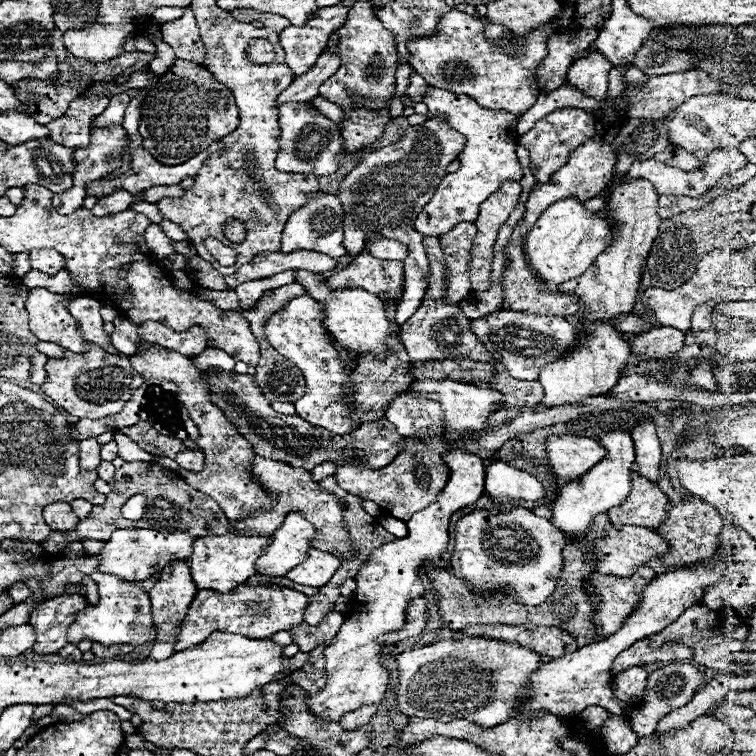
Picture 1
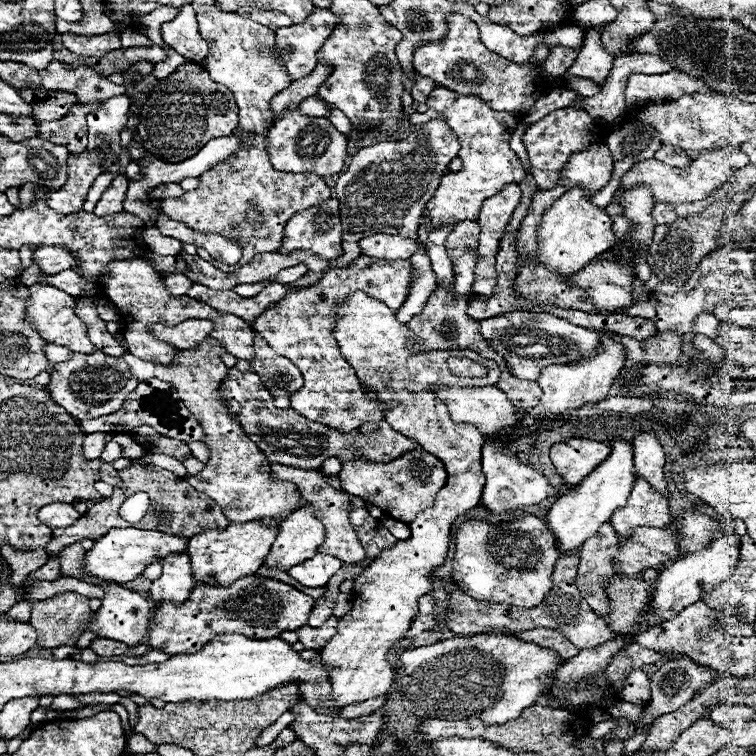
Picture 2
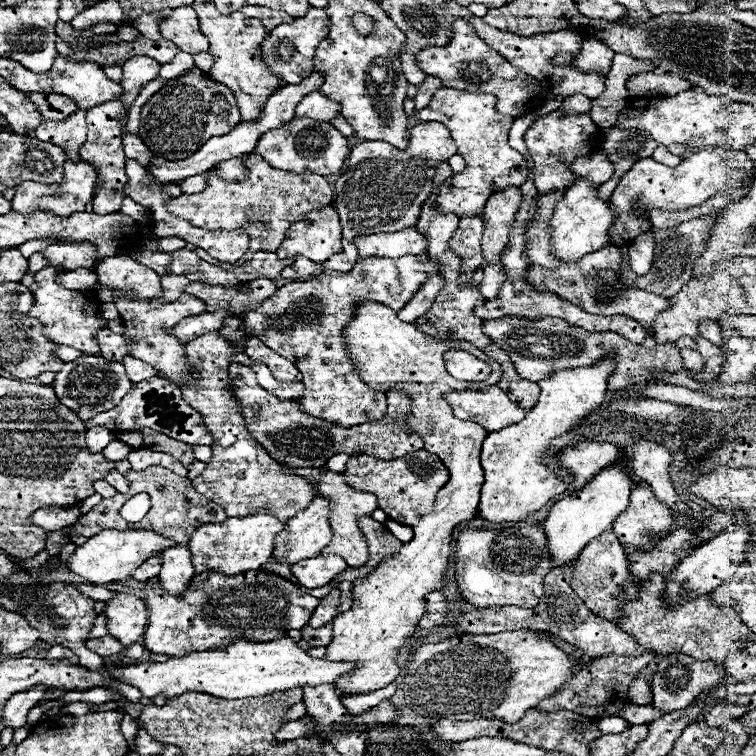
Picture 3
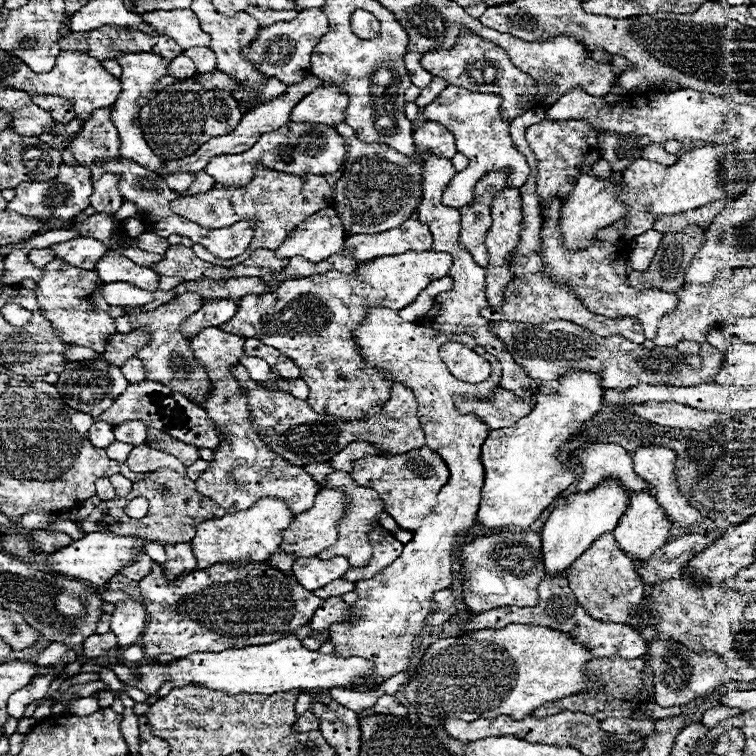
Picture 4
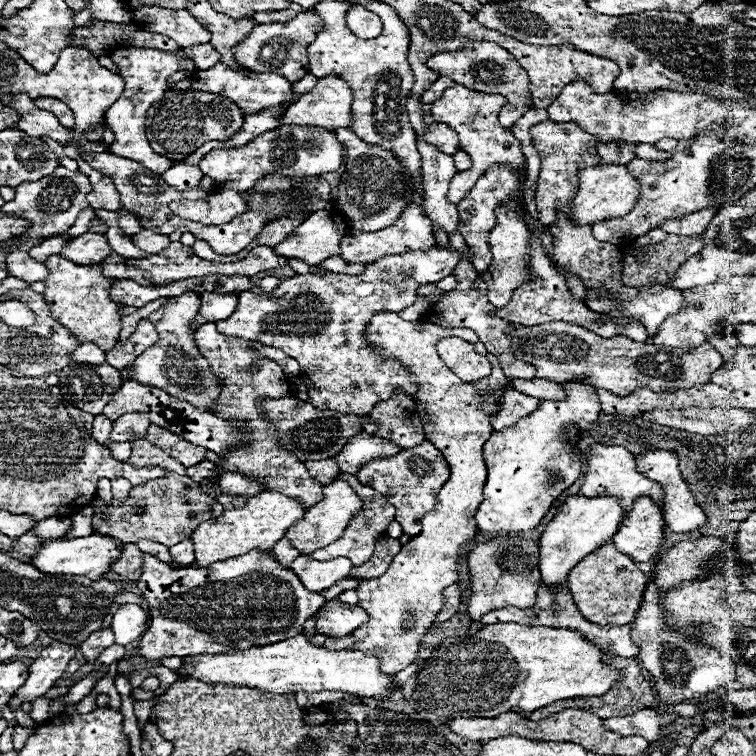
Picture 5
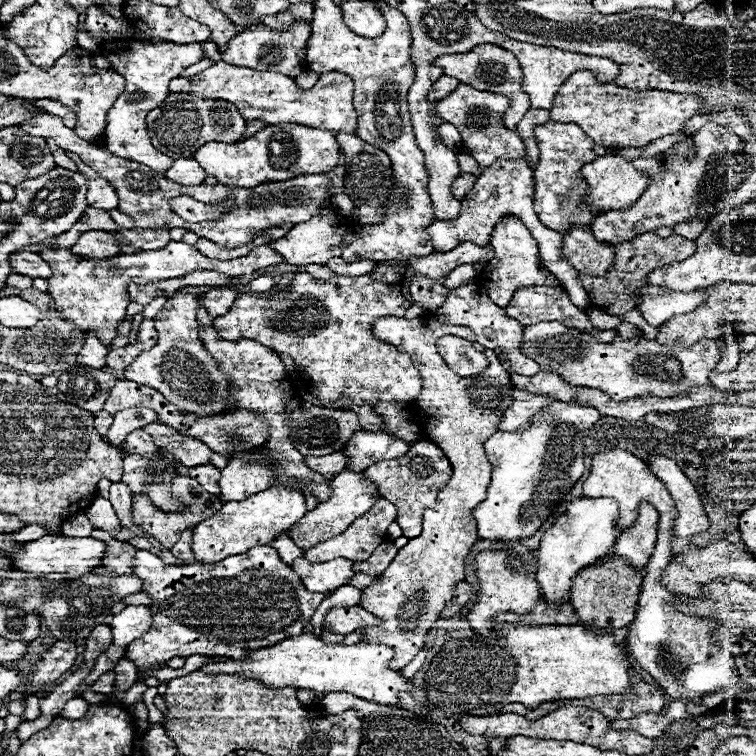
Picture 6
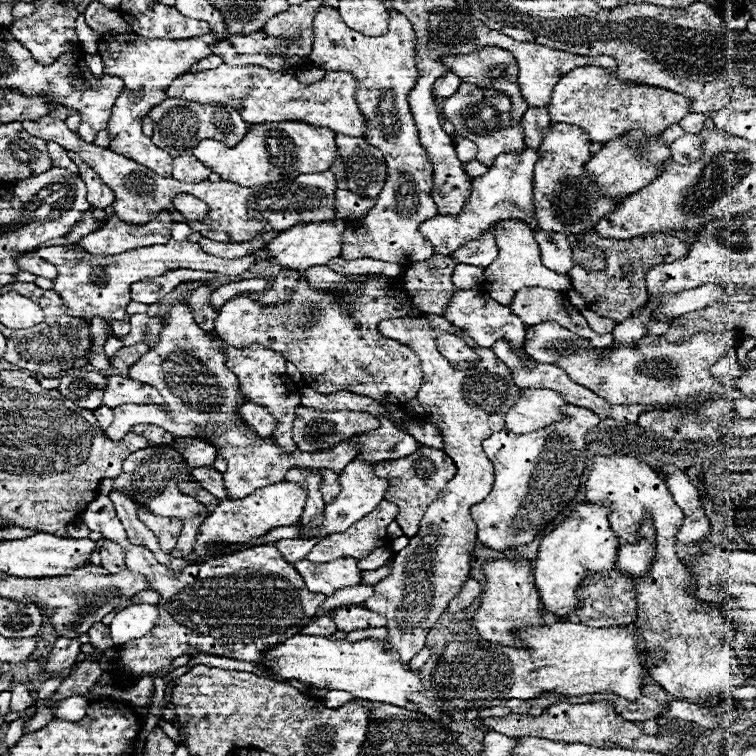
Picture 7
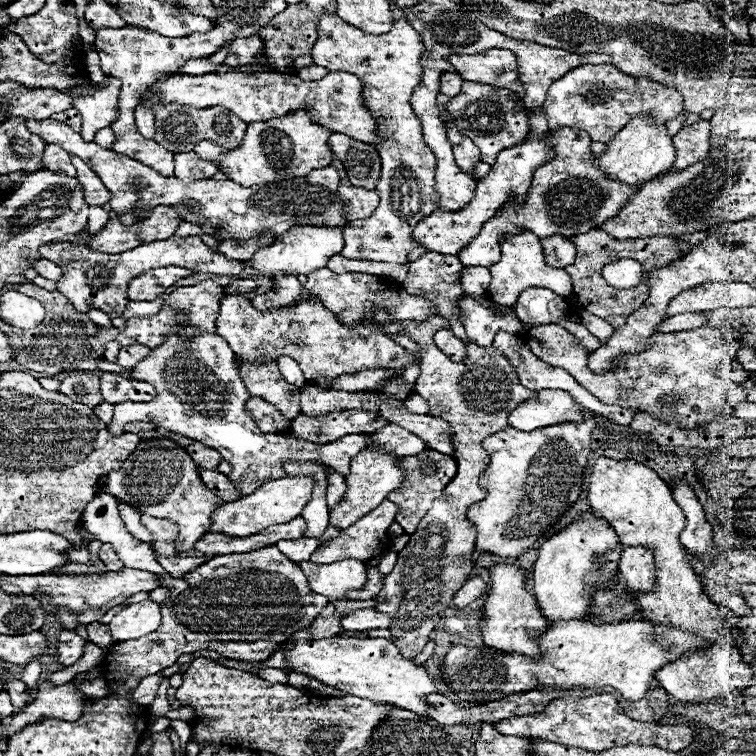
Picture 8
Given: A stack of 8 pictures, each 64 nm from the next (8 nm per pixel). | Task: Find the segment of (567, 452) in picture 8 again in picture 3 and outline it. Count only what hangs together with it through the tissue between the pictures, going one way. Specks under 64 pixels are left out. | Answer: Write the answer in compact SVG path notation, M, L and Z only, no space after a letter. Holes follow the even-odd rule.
M610 356L588 368L568 368L554 372L548 380L540 380L542 388L538 404L518 424L486 436L482 446L482 468L486 480L482 484L480 516L492 524L526 522L534 512L546 506L556 494L568 488L568 480L560 478L544 464L544 454L552 440L570 432L592 410L600 408L606 398L608 374L612 372Z

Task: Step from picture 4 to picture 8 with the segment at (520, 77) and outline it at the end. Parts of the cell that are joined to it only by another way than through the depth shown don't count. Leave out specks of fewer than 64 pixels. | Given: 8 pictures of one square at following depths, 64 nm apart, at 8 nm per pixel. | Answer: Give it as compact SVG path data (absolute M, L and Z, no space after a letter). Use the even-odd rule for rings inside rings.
M494 48L480 54L452 54L448 62L456 66L456 72L468 82L508 88L520 98L524 96L524 86L518 76L518 60L512 50Z

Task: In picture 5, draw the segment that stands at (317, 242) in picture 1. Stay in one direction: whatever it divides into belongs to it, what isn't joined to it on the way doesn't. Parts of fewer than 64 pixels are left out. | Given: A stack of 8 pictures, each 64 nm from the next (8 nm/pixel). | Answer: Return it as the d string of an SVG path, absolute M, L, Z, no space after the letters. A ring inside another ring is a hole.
M318 210L310 214L288 238L274 246L274 252L288 260L302 260L318 266L326 258L340 256L340 240L348 232L348 224L334 210Z

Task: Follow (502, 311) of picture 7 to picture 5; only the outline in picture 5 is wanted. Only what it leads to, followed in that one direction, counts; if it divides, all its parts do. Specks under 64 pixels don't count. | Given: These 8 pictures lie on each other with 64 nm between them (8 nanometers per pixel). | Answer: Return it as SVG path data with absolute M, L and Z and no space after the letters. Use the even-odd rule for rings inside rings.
M460 262L456 266L456 272L458 276L458 286L450 292L444 292L444 298L436 304L436 308L432 306L426 314L426 320L428 322L436 322L438 326L460 326L460 328L470 328L478 334L480 342L488 348L488 352L496 354L496 356L502 356L502 354L512 354L512 374L506 374L508 382L512 382L512 378L532 378L536 376L536 368L526 364L526 362L520 362L514 358L514 352L502 352L502 350L510 350L512 348L512 336L510 336L510 330L512 330L512 322L508 320L502 320L502 318L496 318L496 314L492 314L496 308L488 302L488 296L486 296L486 284L480 276L480 272L472 266L472 262Z

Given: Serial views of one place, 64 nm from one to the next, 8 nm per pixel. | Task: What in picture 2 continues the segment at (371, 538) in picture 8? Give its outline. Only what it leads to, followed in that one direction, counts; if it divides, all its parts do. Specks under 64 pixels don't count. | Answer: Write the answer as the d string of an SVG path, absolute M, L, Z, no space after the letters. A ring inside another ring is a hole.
M270 464L270 466L272 466L272 476L274 478L284 478L284 480L296 482L300 486L300 492L308 500L308 504L316 506L316 516L326 526L326 542L322 544L320 552L336 556L346 564L362 564L366 560L366 552L360 546L360 540L358 540L358 536L356 536L356 532L350 524L350 518L348 518L350 516L350 494L330 486L326 482L328 476L320 474L318 470L302 470L302 468L292 468L292 466L284 466L284 464Z

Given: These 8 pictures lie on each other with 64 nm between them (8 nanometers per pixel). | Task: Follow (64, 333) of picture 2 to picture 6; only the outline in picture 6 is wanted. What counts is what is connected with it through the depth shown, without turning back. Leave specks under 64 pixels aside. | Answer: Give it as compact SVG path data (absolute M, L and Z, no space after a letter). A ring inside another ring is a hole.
M170 242L164 248L158 250L140 250L136 254L118 254L110 258L92 258L84 260L78 254L72 254L66 248L58 250L44 250L40 252L44 262L48 262L54 270L52 278L48 278L48 292L56 300L56 306L62 316L80 330L94 332L104 346L110 346L112 340L118 336L116 326L120 320L126 318L126 306L128 306L128 292L126 288L134 282L158 282L164 278L176 278L184 276L194 270L214 270L226 276L242 276L242 274L252 274L264 266L274 266L280 264L280 256L270 250L270 246L258 246L254 248L248 256L244 258L234 258L234 260L212 260L202 256L194 246L184 244L184 242Z

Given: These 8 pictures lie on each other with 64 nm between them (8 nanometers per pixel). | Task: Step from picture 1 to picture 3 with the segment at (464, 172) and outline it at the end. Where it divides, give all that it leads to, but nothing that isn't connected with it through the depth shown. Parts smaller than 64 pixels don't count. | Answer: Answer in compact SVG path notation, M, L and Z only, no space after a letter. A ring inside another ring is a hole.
M440 88L430 104L417 111L415 117L422 121L442 122L458 144L458 154L464 156L466 168L452 174L444 188L440 188L436 208L456 212L460 218L466 214L480 214L486 198L508 186L522 186L528 178L528 166L520 152L508 146L508 130L512 118L496 110L496 96L482 92L464 92L456 88Z

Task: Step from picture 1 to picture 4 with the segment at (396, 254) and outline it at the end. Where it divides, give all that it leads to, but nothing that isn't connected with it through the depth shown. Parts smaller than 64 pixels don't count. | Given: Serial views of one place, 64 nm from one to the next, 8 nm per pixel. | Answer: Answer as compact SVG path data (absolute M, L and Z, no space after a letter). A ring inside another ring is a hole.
M414 212L398 228L378 234L354 234L344 240L344 250L354 254L356 262L366 262L380 256L404 254L408 250L432 250L432 234L428 224L418 220Z

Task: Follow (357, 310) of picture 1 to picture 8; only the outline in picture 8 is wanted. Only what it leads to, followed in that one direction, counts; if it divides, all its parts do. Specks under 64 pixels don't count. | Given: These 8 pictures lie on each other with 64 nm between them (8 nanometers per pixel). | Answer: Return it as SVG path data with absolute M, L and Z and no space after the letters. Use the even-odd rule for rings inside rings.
M432 315L422 322L392 322L388 332L406 332L411 340L420 344L420 378L414 386L416 394L430 402L430 414L436 414L450 422L452 444L456 446L458 472L444 488L442 496L434 500L432 508L420 520L420 526L410 534L410 542L398 552L394 570L386 576L380 596L384 598L376 610L386 612L392 618L392 638L406 658L414 658L430 640L430 632L442 618L442 612L452 604L456 590L468 580L474 560L476 530L466 518L468 506L484 498L484 490L478 486L480 472L488 466L488 452L482 448L482 440L500 430L506 430L508 414L522 402L536 398L536 392L524 388L516 370L504 354L494 346L476 346L466 342L468 356L460 362L452 362L442 350L434 346L433 334L442 328L450 328L448 320Z

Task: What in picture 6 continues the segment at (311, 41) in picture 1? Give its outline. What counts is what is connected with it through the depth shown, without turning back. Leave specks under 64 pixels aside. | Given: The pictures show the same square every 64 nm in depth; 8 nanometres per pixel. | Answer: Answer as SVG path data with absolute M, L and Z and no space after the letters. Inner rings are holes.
M294 22L292 30L270 30L268 26L260 24L252 30L244 30L236 38L226 44L226 50L220 50L214 42L204 42L204 58L232 62L234 66L256 66L258 70L280 70L280 74L288 74L296 78L306 68L306 40L310 38L310 26L306 22Z

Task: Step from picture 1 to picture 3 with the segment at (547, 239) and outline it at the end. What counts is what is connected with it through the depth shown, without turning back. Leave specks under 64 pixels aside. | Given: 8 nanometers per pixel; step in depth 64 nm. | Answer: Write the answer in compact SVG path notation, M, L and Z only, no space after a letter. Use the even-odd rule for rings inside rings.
M578 178L570 190L566 190L564 198L556 204L556 210L552 214L550 222L550 234L552 234L552 250L558 258L564 258L568 262L590 254L606 244L610 244L608 228L614 224L616 216L610 210L610 202L598 198L598 188L592 186L590 180Z

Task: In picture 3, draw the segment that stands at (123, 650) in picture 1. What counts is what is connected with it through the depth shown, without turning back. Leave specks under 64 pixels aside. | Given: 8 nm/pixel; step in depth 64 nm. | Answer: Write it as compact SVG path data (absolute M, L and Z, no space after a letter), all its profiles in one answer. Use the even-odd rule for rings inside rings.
M108 634L108 636L102 636L102 638L88 638L86 640L86 648L96 652L96 654L100 654L104 658L104 656L112 656L112 654L120 652L124 646L116 638L112 638Z

